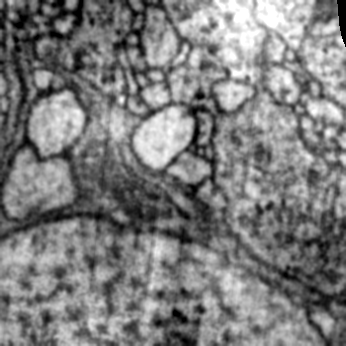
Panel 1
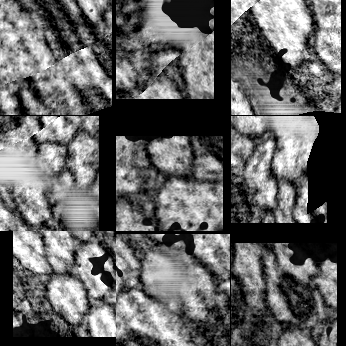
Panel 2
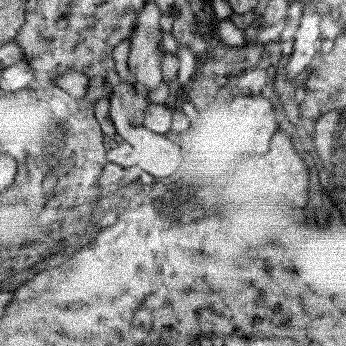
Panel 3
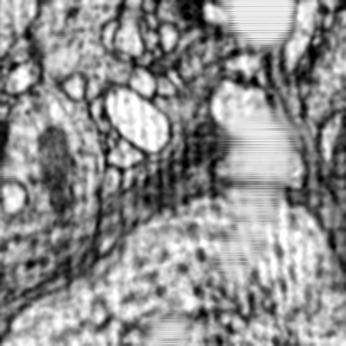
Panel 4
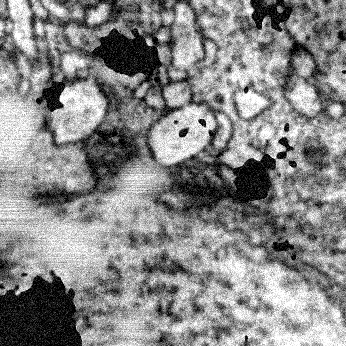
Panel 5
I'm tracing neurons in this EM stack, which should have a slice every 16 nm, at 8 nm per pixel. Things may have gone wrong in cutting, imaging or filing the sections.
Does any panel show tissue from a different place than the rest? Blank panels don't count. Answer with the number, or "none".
2

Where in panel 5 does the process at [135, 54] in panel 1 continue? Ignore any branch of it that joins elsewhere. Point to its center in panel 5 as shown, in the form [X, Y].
[163, 51]

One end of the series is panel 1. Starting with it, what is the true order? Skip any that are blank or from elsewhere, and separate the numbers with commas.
1, 5, 3, 4

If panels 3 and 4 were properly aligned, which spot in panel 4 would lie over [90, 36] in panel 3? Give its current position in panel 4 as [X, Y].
[92, 40]

